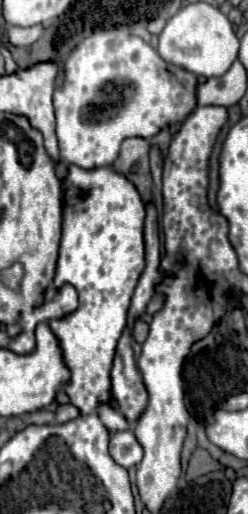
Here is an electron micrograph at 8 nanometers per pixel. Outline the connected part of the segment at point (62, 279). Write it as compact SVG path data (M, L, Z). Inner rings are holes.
M68 165L62 189L66 205L54 287L66 283L74 285L78 291L78 309L60 319L52 319L48 325L58 337L66 365L72 371L70 383L64 387L70 403L76 405L82 415L98 413L106 429L116 433L130 429L130 423L120 411L108 405L110 367L116 341L126 325L130 299L146 267L144 201L134 183L112 167L78 169L76 165Z

